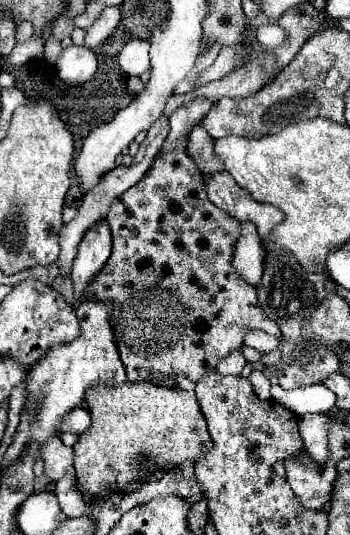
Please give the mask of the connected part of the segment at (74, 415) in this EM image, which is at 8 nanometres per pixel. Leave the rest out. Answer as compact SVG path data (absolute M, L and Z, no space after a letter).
M75 408L69 412L59 426L59 432L73 432L73 434L83 434L91 426L91 414L85 408Z

